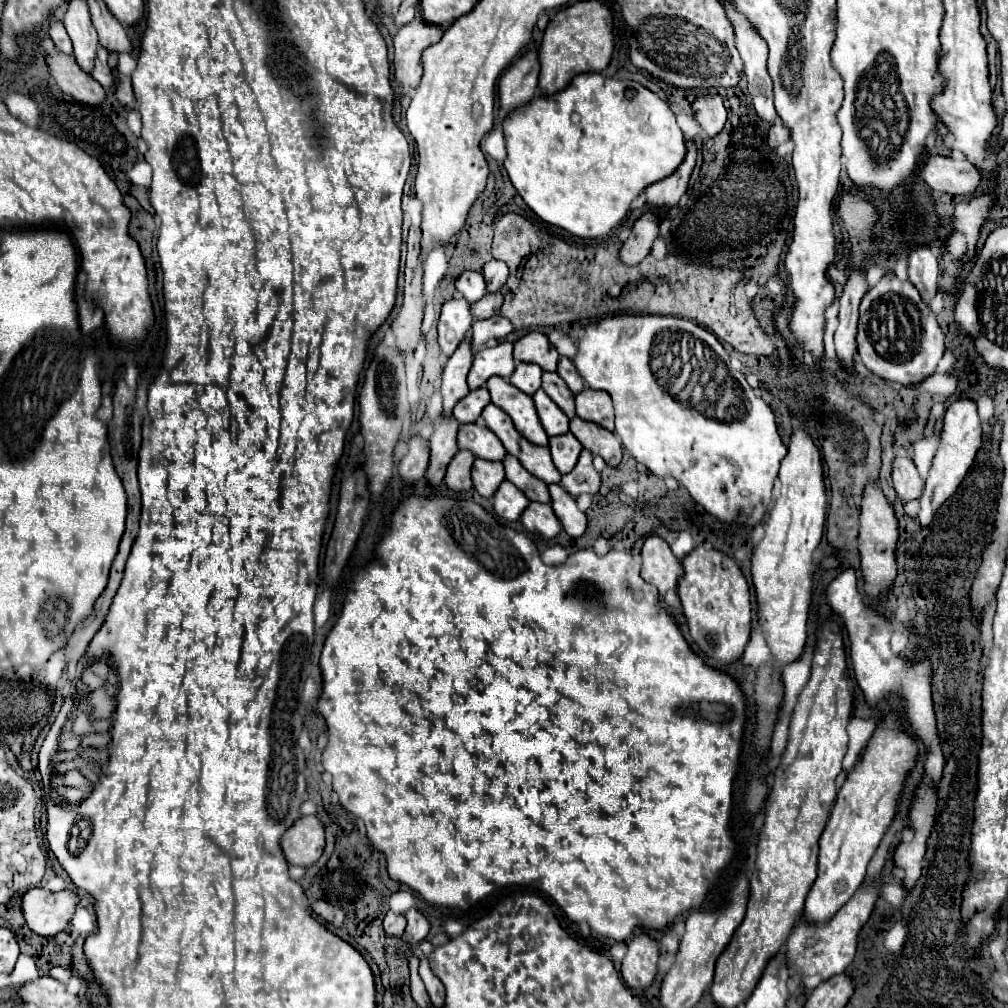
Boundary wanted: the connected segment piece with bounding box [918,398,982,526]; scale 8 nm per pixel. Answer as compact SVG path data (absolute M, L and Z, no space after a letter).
M962 398L962 400L952 402L946 410L942 442L938 446L934 460L932 460L930 474L928 474L928 480L926 480L926 488L924 488L924 494L920 498L918 518L920 518L922 526L930 524L930 520L932 520L934 512L940 508L940 504L944 504L956 492L956 488L960 486L960 482L964 480L968 468L972 466L972 462L976 458L980 444L982 444L982 422L978 418L976 402L970 400L970 398Z

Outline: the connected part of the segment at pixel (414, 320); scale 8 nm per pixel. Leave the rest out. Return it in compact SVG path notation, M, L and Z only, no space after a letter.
M412 228L406 240L406 272L404 272L404 302L398 318L392 320L392 332L400 350L414 350L422 336L422 262L420 262L420 228Z

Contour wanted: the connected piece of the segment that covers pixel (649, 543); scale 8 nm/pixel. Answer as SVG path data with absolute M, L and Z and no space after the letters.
M656 534L646 536L642 546L642 578L656 586L660 594L674 588L682 576L680 560L672 554L670 546Z

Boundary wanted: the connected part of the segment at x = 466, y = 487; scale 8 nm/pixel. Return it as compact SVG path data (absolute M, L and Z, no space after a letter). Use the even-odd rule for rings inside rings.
M458 452L452 462L448 464L444 484L450 492L460 494L460 492L470 492L472 490L472 480L470 480L470 468L474 462L474 454L470 452Z

